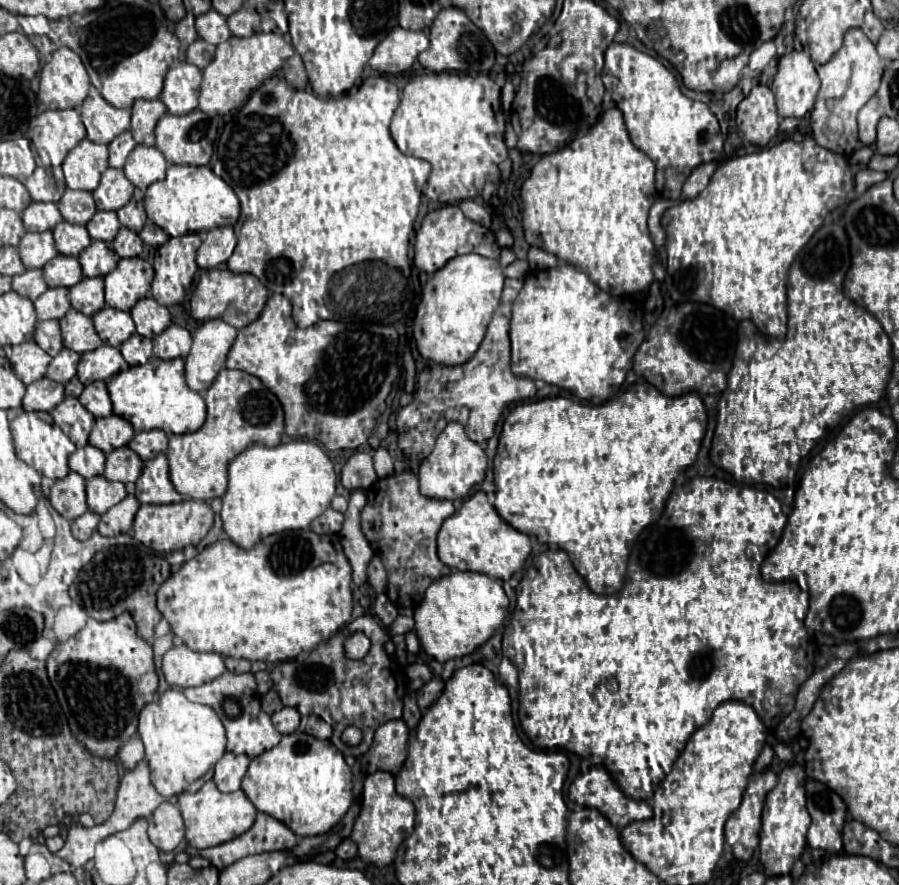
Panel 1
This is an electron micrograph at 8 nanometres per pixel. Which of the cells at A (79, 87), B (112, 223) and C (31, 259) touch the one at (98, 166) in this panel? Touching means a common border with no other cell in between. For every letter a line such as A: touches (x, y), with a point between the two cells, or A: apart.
A: apart
B: apart
C: apart

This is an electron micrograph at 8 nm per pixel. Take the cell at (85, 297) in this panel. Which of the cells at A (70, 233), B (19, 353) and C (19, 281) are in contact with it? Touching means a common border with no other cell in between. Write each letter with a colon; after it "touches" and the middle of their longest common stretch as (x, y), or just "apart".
A: apart
B: apart
C: apart

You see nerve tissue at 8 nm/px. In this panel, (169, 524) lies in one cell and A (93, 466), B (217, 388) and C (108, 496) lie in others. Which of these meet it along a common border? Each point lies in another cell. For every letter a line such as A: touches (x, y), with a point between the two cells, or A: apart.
A: apart
B: touches (196, 499)
C: apart

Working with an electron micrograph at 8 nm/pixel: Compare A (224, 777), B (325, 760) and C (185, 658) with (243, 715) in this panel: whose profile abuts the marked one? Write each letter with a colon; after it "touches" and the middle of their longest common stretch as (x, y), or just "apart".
A: touches (239, 753)
B: touches (268, 749)
C: touches (204, 683)

